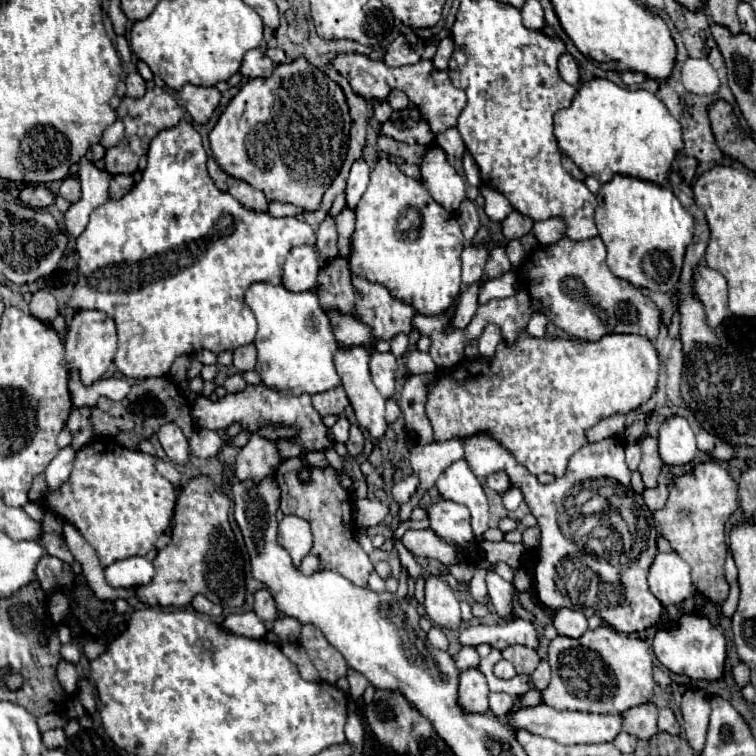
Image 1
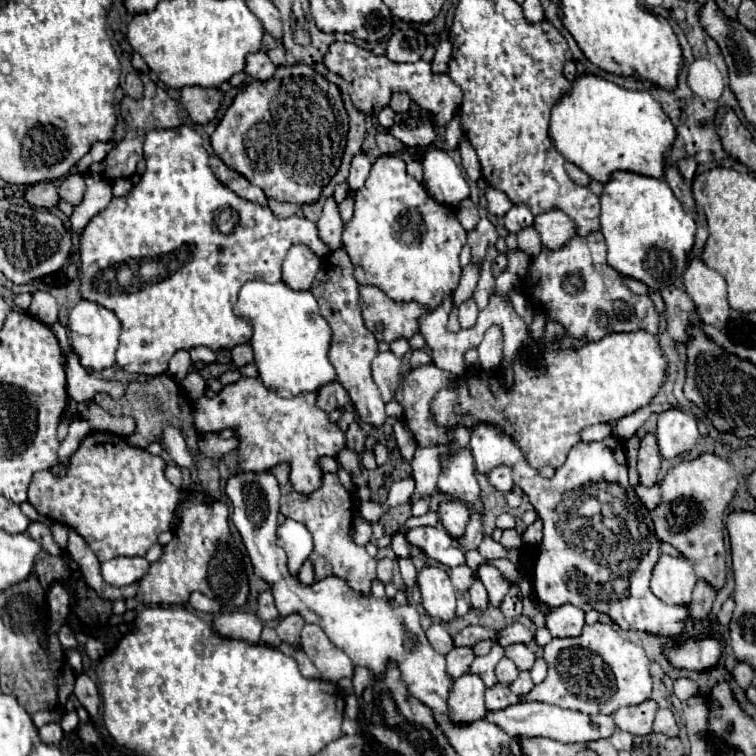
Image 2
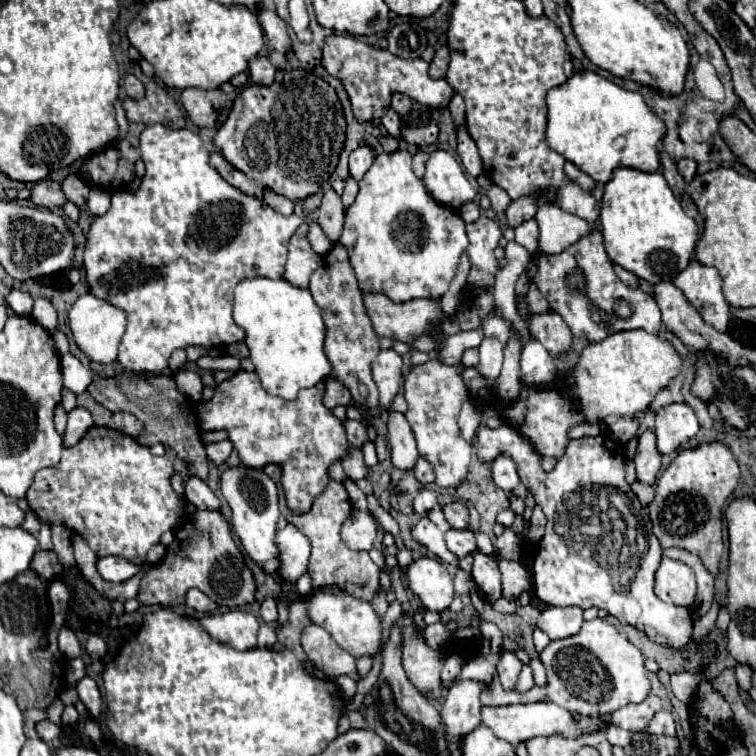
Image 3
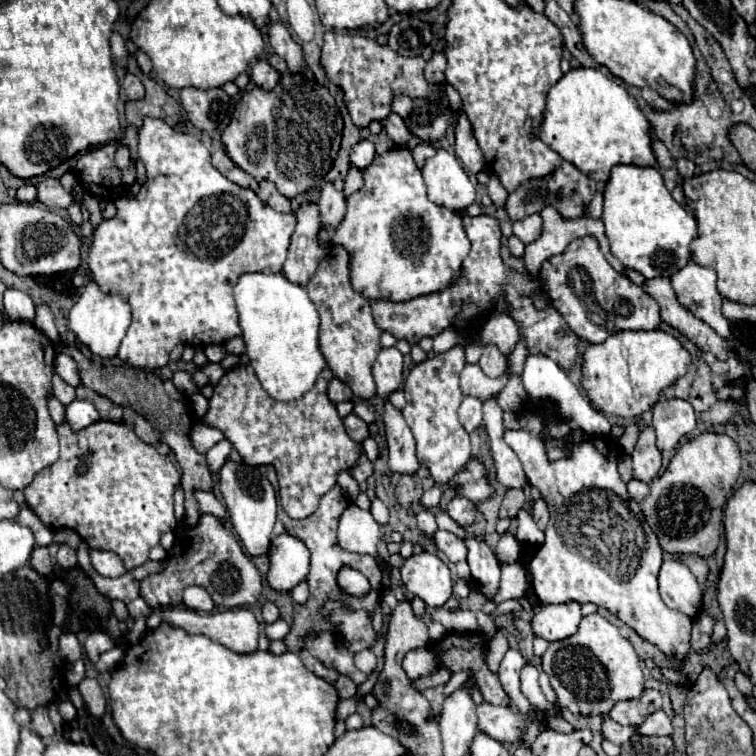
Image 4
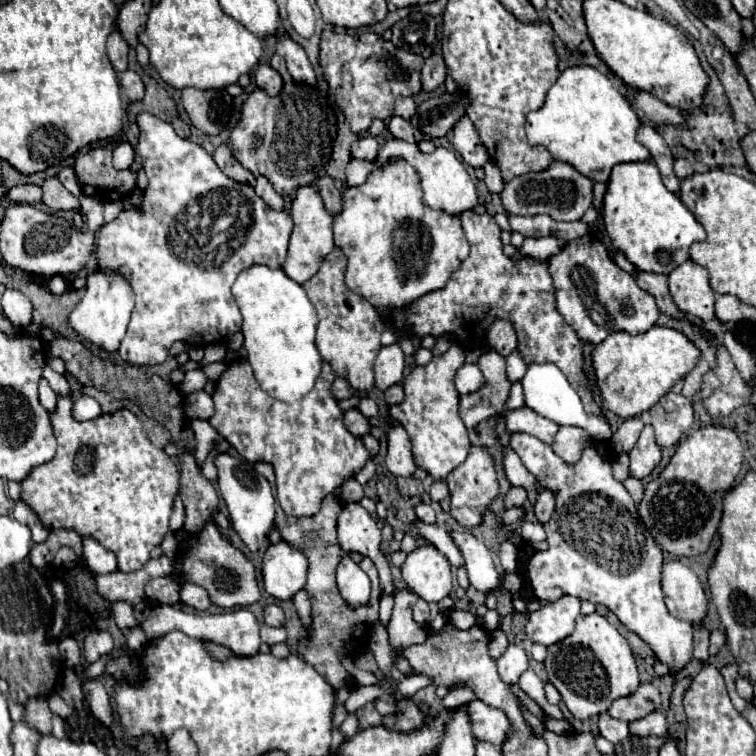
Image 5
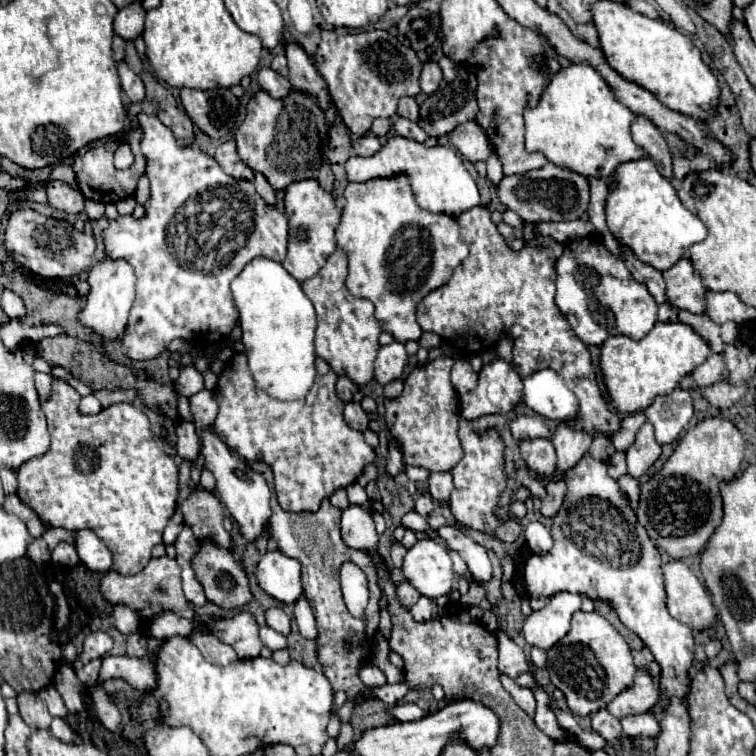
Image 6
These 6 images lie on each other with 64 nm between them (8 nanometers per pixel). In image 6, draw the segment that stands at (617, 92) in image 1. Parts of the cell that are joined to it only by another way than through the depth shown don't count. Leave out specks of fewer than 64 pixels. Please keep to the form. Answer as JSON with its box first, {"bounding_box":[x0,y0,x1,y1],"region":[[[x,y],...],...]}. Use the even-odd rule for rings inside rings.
{"bounding_box":[524,64,644,180],"region":[[[570,64],[552,76],[538,106],[524,110],[526,150],[544,154],[560,168],[608,180],[618,164],[644,156],[644,150],[634,144],[630,134],[632,116],[634,114],[612,96],[612,90],[592,66]]]}

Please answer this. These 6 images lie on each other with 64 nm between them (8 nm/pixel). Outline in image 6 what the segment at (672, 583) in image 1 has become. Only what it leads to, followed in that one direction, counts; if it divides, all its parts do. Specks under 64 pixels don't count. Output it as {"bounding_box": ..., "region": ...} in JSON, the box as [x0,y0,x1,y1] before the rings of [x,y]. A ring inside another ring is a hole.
{"bounding_box":[662,560,718,632],"region":[[[670,560],[662,566],[662,572],[668,594],[668,612],[682,624],[690,626],[694,632],[714,628],[718,620],[716,608],[710,594],[692,574],[692,570],[680,560]]]}

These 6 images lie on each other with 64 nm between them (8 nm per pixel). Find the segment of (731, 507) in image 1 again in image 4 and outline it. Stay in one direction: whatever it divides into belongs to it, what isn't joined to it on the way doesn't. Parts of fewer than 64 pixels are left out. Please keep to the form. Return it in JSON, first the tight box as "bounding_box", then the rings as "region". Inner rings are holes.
{"bounding_box":[642,432,740,558],"region":[[[704,432],[688,440],[678,448],[674,458],[670,460],[666,472],[660,478],[654,478],[648,482],[650,494],[642,502],[642,512],[652,528],[652,532],[658,536],[658,542],[664,552],[670,554],[696,554],[702,558],[708,558],[714,554],[718,540],[720,540],[720,528],[722,528],[722,508],[726,498],[732,494],[734,484],[740,474],[740,450],[738,444],[726,436],[726,434],[714,434]]]}

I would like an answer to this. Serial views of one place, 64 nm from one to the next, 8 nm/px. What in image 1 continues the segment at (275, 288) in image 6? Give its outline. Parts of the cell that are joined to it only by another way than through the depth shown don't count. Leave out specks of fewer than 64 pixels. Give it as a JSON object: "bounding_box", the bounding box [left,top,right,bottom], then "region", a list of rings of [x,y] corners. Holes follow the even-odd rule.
{"bounding_box":[244,282,340,396],"region":[[[254,282],[244,294],[244,302],[252,308],[258,322],[254,338],[254,346],[258,350],[256,372],[268,388],[300,396],[318,394],[340,384],[340,376],[332,364],[338,344],[332,334],[330,320],[322,312],[314,292],[296,294],[286,290],[282,284],[272,286],[266,282]]]}

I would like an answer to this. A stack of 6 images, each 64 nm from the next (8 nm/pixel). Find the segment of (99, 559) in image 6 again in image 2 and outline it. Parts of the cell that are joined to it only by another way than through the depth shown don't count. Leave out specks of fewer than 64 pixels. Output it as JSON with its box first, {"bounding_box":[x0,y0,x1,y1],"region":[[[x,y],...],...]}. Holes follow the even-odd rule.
{"bounding_box":[100,558,148,586],"region":[[[112,558],[100,564],[102,578],[112,586],[126,586],[140,580],[148,572],[146,558]]]}

